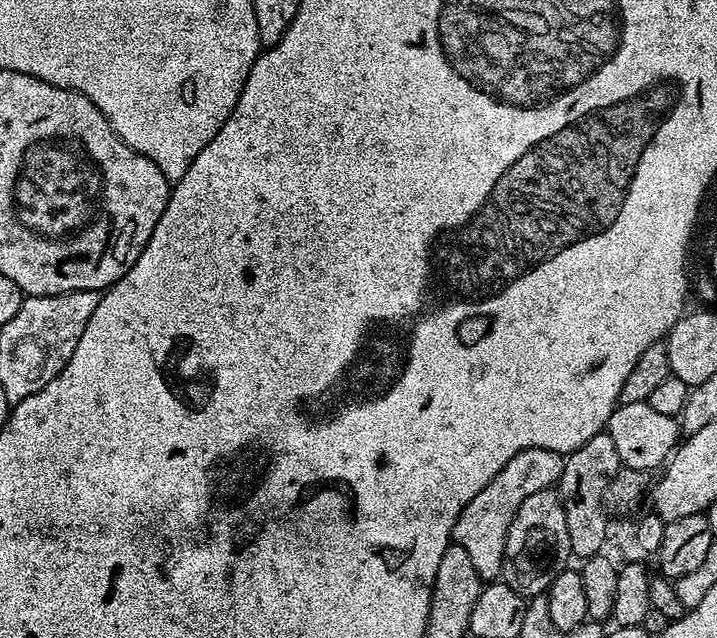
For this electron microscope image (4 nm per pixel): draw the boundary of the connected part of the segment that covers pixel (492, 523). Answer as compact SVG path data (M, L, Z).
M541 448L522 450L514 454L514 458L510 458L510 462L506 462L506 466L502 466L502 470L498 470L498 474L494 474L494 478L490 478L490 482L486 482L486 486L482 486L474 498L470 498L462 514L458 514L452 539L462 546L462 550L466 550L481 581L495 581L503 573L506 534L510 530L510 522L514 522L514 514L518 514L518 506L522 506L530 494L559 485L564 461L565 457L558 452Z

